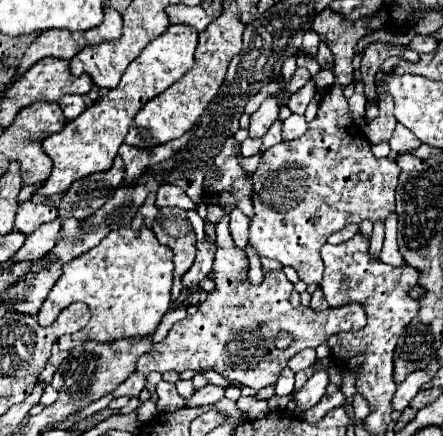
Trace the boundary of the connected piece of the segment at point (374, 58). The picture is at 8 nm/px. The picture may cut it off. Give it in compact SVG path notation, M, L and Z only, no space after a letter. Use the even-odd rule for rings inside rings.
M372 42L368 44L368 48L362 54L362 64L360 64L360 74L362 74L362 82L366 84L368 92L374 92L374 78L378 68L382 66L382 62L388 56L402 56L410 62L420 60L420 54L416 50L412 50L410 46L398 46L398 44L384 44L384 42Z

